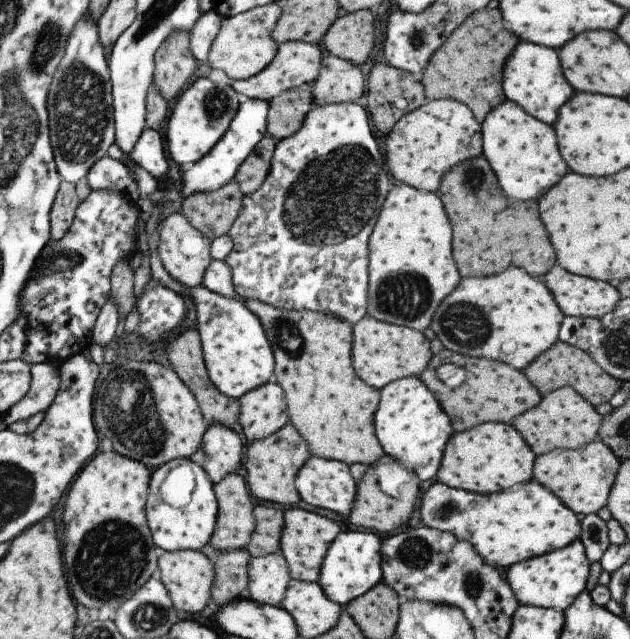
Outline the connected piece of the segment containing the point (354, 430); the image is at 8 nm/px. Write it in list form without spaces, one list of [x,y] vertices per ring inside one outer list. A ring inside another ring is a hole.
[[[255,299],[244,300],[243,303],[257,318],[262,326],[264,335],[271,345],[273,353],[273,375],[272,381],[276,382],[283,391],[284,401],[287,409],[288,423],[294,426],[294,429],[304,440],[310,454],[326,458],[329,460],[338,460],[349,466],[351,463],[362,463],[370,465],[379,457],[384,455],[378,440],[376,439],[373,428],[373,415],[379,400],[379,390],[366,385],[355,373],[351,366],[351,325],[348,321],[340,319],[329,313],[315,312],[310,310],[285,310],[275,308],[273,305],[262,303]]]

